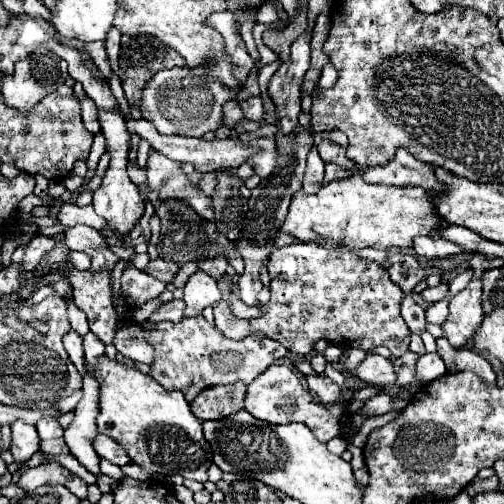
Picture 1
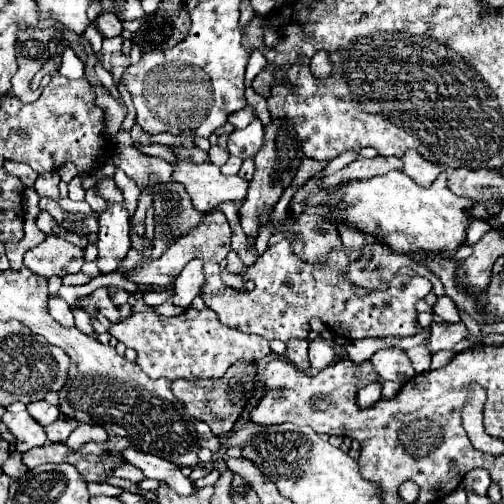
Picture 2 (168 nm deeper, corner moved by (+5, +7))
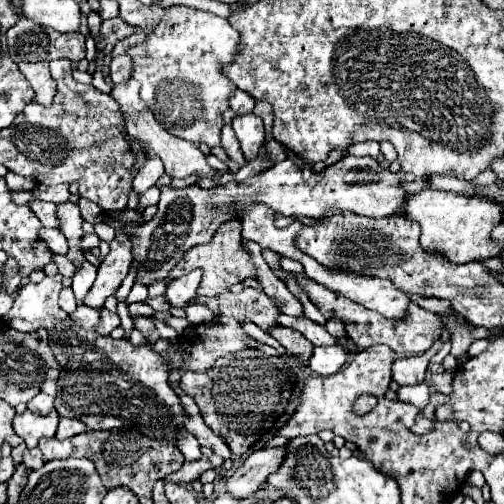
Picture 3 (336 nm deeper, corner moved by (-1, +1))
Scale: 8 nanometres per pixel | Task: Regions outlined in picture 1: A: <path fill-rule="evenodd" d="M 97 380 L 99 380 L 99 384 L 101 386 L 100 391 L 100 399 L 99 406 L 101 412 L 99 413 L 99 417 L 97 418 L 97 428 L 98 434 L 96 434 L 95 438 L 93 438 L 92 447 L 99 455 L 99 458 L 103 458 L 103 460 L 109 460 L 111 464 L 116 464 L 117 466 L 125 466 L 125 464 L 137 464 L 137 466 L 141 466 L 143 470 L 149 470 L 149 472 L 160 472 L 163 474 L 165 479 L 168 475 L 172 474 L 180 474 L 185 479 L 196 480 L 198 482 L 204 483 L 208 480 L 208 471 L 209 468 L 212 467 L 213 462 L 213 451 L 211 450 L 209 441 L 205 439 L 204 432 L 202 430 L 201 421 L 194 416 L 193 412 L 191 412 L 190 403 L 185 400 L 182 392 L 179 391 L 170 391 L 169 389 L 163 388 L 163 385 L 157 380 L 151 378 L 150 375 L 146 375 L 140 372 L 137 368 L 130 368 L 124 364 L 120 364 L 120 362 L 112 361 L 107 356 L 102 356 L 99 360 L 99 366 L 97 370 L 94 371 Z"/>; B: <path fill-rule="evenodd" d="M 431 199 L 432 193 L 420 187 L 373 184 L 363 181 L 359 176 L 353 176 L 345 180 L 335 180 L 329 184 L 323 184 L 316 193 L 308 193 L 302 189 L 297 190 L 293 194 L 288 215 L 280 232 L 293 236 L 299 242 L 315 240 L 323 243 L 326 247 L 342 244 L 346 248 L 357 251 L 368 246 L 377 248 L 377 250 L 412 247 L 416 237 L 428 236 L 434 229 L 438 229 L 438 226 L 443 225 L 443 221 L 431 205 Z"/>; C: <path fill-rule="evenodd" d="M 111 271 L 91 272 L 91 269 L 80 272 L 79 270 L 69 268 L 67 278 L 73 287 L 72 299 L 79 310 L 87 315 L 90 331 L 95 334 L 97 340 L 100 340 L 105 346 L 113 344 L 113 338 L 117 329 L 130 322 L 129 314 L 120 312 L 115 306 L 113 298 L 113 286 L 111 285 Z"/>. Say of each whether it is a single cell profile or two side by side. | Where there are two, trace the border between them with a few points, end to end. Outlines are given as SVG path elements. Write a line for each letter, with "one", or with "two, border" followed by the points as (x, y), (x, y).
A: two, border (98, 433), (110, 436), (124, 450), (131, 461)
B: one
C: one

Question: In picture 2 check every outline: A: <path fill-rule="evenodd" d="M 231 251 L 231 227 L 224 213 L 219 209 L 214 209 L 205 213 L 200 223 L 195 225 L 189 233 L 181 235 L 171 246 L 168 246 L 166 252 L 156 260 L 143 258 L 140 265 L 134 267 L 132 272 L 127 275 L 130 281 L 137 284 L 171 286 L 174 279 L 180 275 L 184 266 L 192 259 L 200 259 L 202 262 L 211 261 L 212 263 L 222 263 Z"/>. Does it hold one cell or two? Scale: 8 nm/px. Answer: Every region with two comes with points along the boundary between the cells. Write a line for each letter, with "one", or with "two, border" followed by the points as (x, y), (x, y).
A: one

